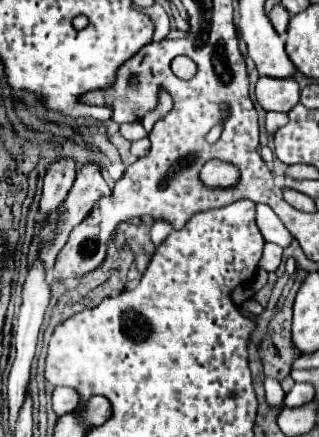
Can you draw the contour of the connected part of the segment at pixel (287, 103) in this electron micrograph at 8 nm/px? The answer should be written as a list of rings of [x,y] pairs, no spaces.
[[[262,76],[256,84],[256,100],[266,112],[290,112],[300,102],[300,88],[298,88],[296,80],[292,80],[292,78],[278,80],[278,78],[264,78]]]

